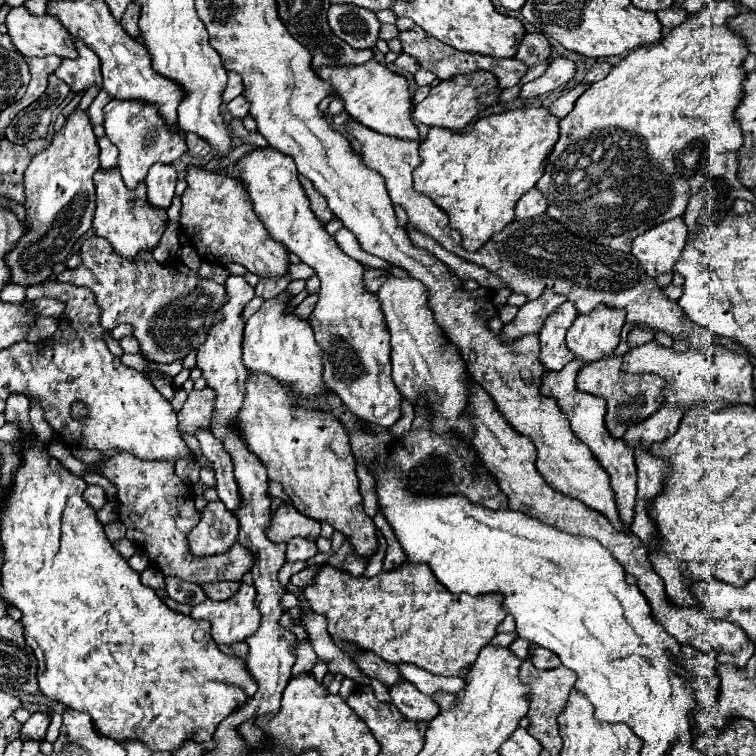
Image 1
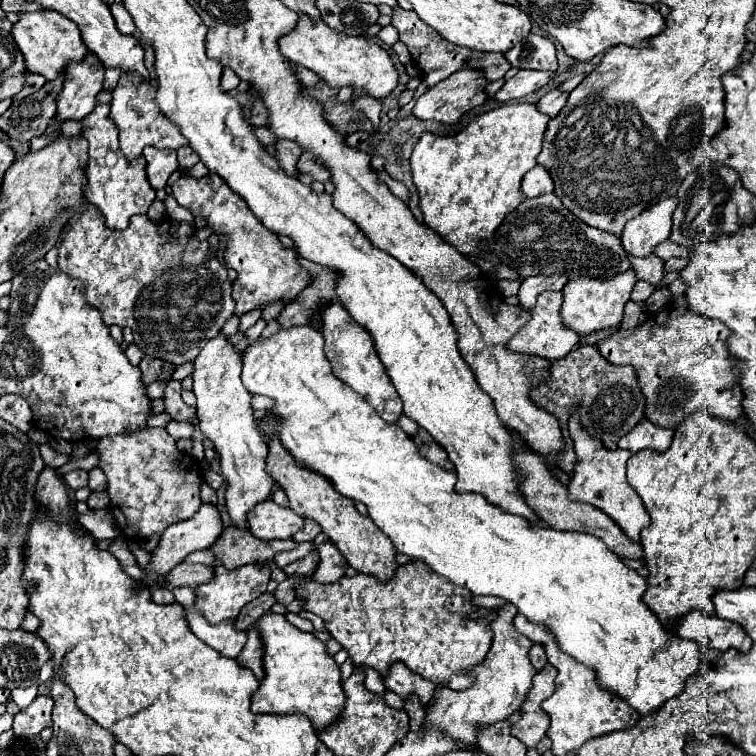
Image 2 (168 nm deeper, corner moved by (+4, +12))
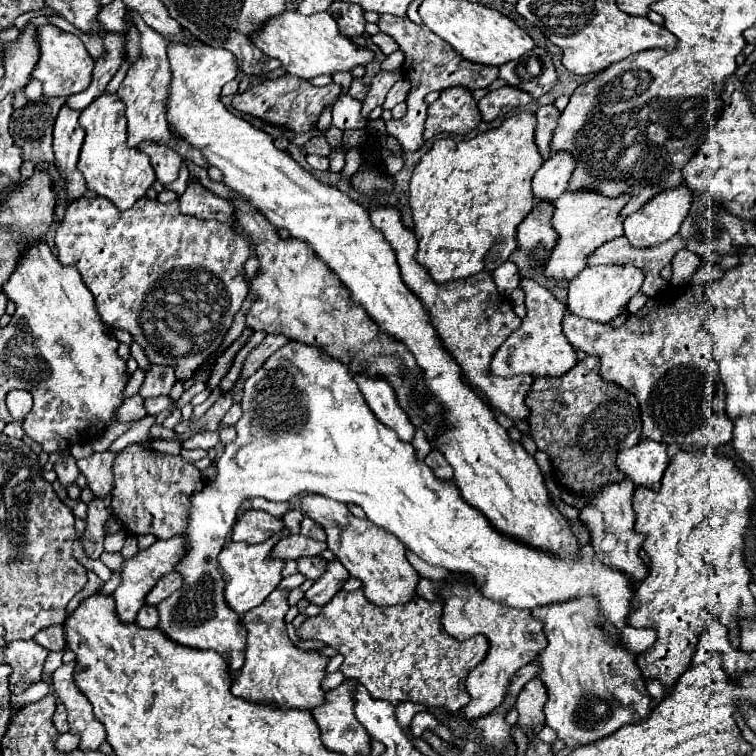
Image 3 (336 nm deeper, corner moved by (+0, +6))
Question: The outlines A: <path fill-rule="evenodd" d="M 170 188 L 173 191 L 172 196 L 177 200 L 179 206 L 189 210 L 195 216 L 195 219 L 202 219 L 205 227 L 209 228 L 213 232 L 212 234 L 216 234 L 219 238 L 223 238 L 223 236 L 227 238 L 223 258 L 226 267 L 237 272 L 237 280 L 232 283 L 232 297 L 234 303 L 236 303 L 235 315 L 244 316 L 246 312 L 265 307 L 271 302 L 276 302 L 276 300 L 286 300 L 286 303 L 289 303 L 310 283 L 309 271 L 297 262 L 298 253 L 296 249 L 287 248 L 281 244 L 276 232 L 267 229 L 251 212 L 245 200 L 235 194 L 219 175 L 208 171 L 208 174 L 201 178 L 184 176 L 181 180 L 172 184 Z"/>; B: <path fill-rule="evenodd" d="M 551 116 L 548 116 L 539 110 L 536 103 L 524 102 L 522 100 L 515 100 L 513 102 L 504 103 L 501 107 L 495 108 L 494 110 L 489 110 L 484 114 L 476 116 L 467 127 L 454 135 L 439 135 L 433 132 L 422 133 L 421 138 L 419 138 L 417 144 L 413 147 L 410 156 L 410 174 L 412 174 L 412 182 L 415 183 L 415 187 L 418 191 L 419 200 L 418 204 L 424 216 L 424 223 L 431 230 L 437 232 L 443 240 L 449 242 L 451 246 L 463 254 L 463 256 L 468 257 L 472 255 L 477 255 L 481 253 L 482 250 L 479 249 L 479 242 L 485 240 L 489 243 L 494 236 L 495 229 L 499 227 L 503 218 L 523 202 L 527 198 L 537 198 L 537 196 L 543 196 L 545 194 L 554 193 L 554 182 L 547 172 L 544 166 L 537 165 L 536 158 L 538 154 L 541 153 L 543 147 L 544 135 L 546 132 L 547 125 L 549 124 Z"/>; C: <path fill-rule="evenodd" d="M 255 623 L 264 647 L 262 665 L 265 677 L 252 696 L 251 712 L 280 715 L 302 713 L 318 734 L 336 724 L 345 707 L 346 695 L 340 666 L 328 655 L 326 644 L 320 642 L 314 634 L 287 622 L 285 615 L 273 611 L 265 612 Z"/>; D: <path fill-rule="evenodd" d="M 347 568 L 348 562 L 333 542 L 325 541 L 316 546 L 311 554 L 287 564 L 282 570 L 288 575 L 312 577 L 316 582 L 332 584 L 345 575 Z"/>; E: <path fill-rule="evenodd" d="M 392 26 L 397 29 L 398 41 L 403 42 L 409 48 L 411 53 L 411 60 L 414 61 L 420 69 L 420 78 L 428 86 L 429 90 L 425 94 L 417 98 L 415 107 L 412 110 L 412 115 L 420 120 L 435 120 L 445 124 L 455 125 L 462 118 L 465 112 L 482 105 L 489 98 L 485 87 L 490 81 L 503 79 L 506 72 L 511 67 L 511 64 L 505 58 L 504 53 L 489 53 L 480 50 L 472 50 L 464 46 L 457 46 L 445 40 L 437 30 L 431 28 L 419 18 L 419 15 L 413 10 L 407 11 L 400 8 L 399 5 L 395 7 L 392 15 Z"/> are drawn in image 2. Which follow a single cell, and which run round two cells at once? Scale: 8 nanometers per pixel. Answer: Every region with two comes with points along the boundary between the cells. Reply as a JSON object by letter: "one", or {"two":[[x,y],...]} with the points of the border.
{"A":"one","B":{"two":[[536,165],[521,179],[519,186],[524,198]]},"C":"one","D":{"two":[[316,549],[319,560],[311,574],[312,576]]},"E":{"two":[[489,81],[479,69],[466,67],[454,71],[429,87]]}}

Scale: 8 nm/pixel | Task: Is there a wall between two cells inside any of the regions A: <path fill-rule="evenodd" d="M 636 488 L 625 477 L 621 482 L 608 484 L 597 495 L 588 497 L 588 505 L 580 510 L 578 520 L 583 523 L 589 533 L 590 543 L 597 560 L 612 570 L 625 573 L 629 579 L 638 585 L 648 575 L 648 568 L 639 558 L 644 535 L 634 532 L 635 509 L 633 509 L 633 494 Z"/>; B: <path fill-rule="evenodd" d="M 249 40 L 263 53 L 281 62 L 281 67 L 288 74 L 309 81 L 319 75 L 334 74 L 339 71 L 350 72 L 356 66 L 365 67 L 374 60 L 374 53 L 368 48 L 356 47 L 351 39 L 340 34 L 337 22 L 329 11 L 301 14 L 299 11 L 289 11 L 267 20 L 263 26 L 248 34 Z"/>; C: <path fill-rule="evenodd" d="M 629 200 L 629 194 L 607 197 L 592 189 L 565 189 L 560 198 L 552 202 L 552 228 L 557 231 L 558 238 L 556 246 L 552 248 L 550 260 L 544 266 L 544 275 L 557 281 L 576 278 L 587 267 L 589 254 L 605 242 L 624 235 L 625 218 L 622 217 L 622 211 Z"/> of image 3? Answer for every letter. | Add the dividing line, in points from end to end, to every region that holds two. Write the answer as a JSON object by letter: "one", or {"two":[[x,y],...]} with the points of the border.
{"A":"one","B":"one","C":"one"}

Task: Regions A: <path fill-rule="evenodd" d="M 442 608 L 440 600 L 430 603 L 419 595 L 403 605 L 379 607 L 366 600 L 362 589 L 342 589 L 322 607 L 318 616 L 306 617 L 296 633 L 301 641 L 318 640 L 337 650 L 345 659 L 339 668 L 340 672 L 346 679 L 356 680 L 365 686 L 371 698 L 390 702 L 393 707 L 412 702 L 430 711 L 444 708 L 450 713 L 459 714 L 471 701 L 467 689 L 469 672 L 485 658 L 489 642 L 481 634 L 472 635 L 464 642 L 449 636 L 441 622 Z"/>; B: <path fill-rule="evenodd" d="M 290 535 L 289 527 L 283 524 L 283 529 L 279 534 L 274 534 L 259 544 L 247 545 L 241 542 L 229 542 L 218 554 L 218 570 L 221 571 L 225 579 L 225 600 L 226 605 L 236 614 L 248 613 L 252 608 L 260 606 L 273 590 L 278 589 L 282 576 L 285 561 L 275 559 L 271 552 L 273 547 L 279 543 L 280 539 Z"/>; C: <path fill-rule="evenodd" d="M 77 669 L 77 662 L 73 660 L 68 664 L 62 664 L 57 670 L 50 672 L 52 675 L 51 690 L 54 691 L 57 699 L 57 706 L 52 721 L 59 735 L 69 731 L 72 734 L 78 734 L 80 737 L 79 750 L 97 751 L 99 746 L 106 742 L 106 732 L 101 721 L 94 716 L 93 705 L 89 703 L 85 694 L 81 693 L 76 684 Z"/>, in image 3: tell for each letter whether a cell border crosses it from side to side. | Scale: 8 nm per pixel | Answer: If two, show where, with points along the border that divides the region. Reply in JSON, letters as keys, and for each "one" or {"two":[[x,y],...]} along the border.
{"A":"one","B":"one","C":{"two":[[57,702],[59,701],[65,708],[70,730]]}}

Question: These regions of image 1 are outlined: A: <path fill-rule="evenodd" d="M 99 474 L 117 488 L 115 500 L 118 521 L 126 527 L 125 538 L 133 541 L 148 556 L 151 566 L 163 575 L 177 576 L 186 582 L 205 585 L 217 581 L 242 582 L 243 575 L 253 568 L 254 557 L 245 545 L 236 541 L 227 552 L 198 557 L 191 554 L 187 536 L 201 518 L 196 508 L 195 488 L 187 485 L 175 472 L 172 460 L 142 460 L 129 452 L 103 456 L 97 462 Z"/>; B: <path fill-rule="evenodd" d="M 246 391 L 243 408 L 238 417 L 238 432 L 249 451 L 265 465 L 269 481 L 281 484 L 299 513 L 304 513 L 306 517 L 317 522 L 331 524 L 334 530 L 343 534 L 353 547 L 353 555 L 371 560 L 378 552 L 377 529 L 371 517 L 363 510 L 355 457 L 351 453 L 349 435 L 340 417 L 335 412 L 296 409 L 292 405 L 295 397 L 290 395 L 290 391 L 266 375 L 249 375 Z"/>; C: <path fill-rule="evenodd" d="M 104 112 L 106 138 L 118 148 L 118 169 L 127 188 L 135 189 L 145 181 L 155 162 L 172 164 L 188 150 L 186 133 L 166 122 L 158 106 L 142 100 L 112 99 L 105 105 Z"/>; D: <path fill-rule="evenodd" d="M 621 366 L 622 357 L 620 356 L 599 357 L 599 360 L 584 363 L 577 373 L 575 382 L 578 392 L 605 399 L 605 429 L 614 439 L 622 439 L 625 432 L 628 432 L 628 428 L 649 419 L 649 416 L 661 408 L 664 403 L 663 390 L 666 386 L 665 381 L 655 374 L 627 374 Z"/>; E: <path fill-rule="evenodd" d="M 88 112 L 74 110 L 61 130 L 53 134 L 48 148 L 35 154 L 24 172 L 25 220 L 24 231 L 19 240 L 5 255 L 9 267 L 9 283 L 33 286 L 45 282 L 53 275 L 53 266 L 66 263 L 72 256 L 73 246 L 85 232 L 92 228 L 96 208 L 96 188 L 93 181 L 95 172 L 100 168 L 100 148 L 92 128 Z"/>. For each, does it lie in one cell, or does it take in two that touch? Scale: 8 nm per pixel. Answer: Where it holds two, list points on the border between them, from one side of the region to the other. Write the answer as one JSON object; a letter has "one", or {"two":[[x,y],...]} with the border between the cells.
{"A":"one","B":"one","C":"one","D":"one","E":"one"}

